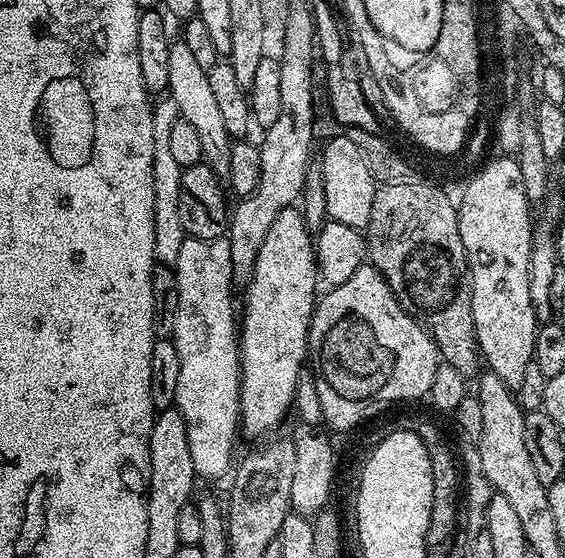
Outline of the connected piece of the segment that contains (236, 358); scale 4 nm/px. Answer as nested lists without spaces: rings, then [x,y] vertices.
[[[185,237],[182,248],[179,249],[177,262],[174,265],[176,271],[176,279],[178,280],[178,312],[174,312],[174,332],[172,333],[171,340],[178,348],[178,392],[176,393],[176,401],[174,403],[174,409],[182,416],[182,420],[186,424],[186,440],[190,442],[190,460],[194,460],[194,468],[197,475],[201,479],[204,478],[220,478],[224,473],[231,471],[234,466],[234,458],[232,462],[232,449],[236,446],[236,434],[238,438],[238,431],[240,430],[240,344],[238,341],[238,310],[232,307],[232,289],[234,289],[234,283],[232,281],[232,265],[230,264],[230,244],[227,237],[215,238],[214,240],[198,240],[197,238]]]

